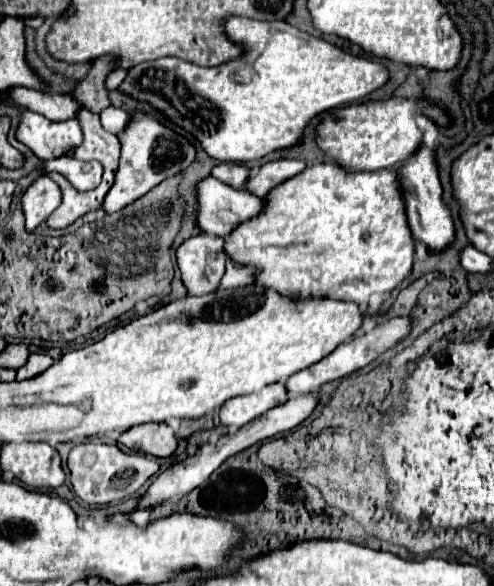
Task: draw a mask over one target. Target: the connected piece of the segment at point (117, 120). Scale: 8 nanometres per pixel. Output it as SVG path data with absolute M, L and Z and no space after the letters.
M109 106L107 110L101 112L101 124L103 124L103 128L109 130L109 132L113 132L113 134L119 134L119 130L123 130L123 126L127 124L127 118L129 118L129 114L125 110L113 108L113 106Z

